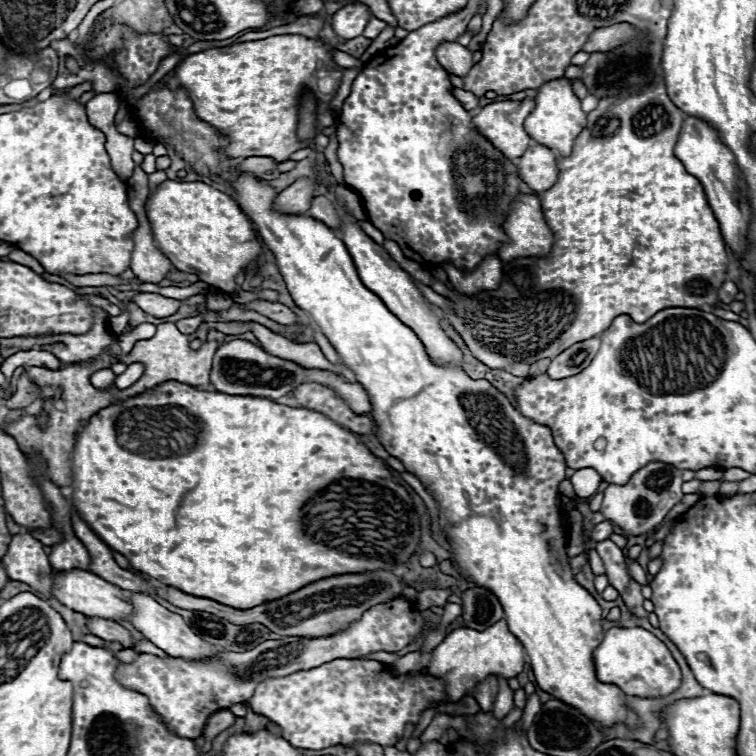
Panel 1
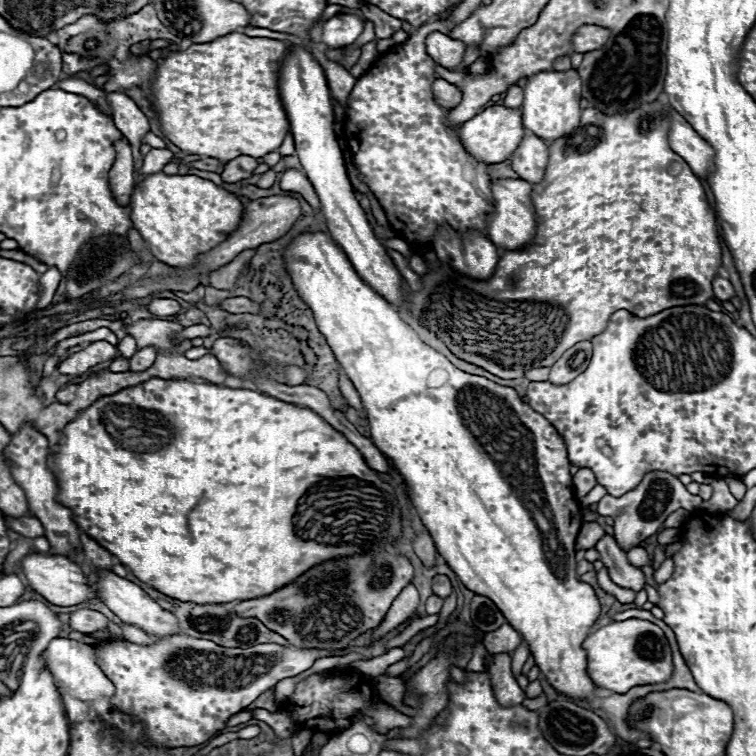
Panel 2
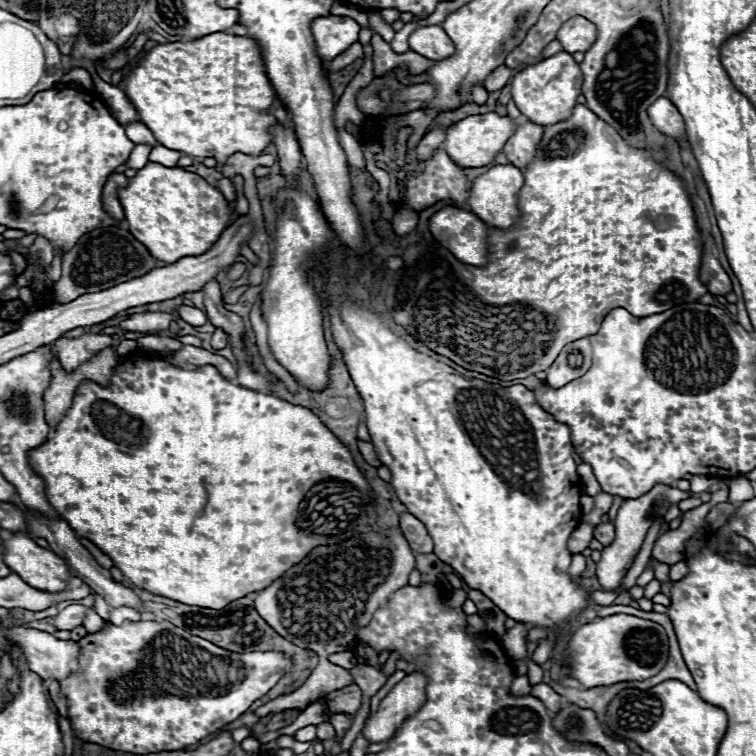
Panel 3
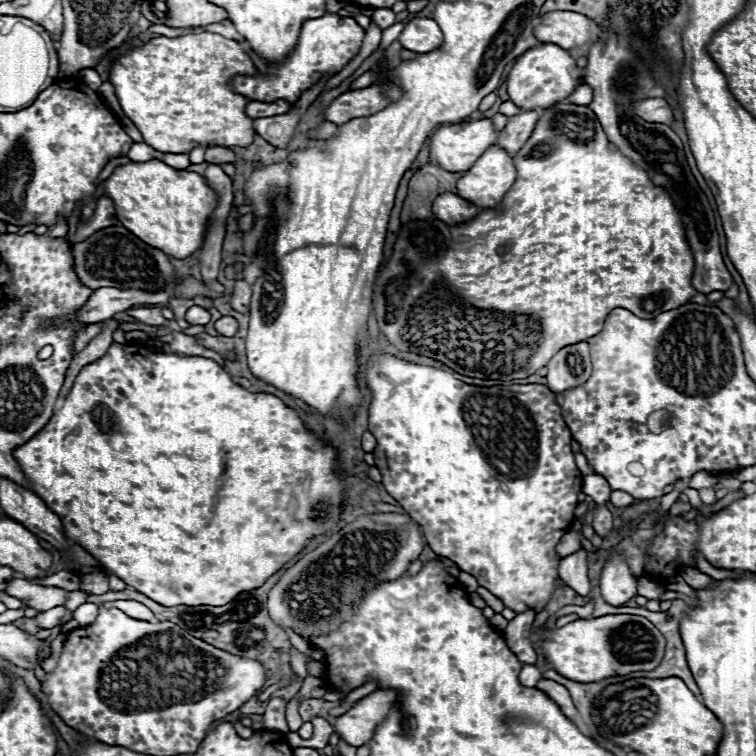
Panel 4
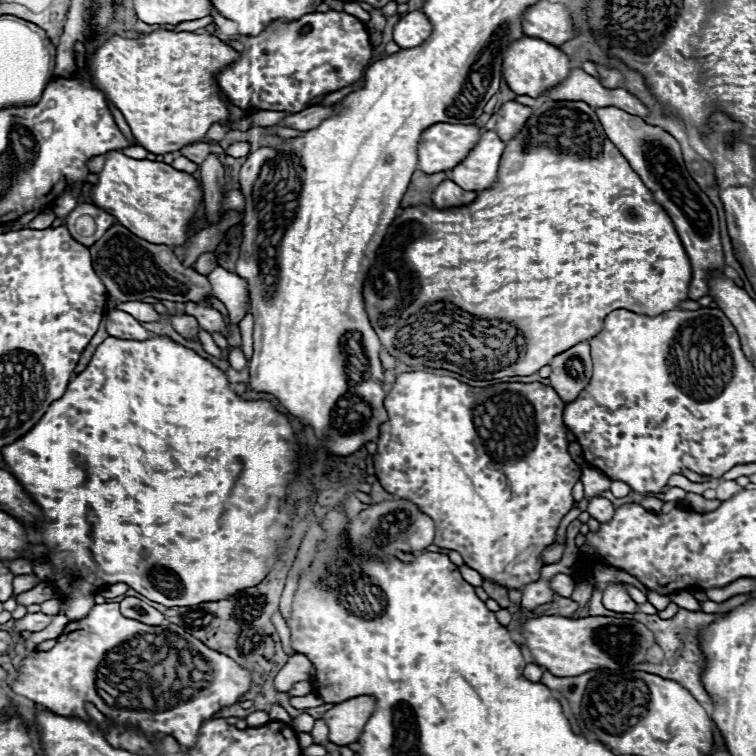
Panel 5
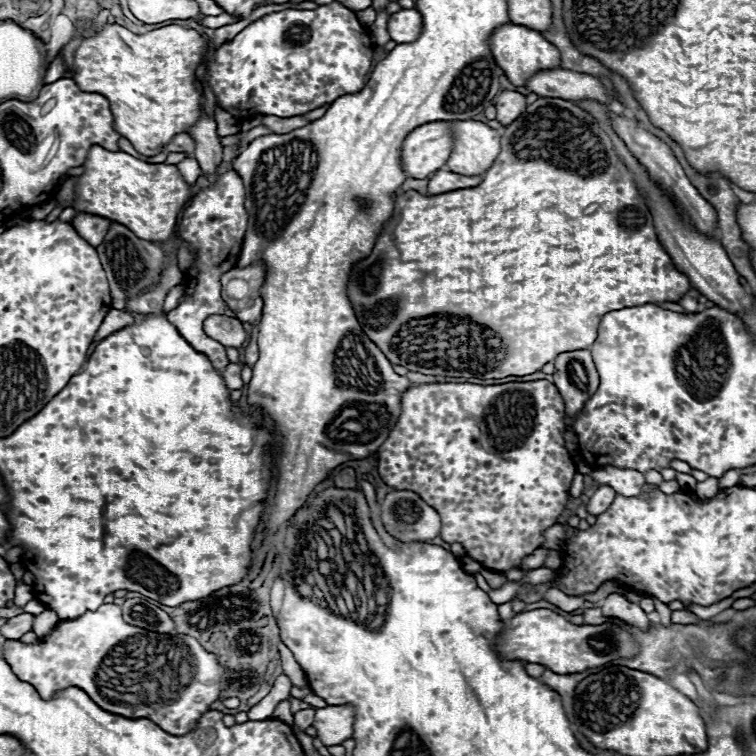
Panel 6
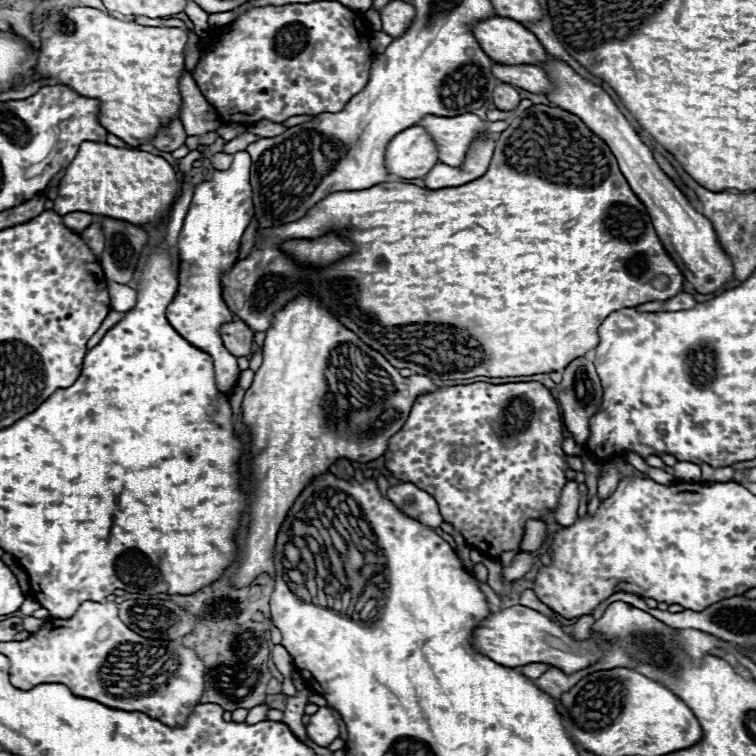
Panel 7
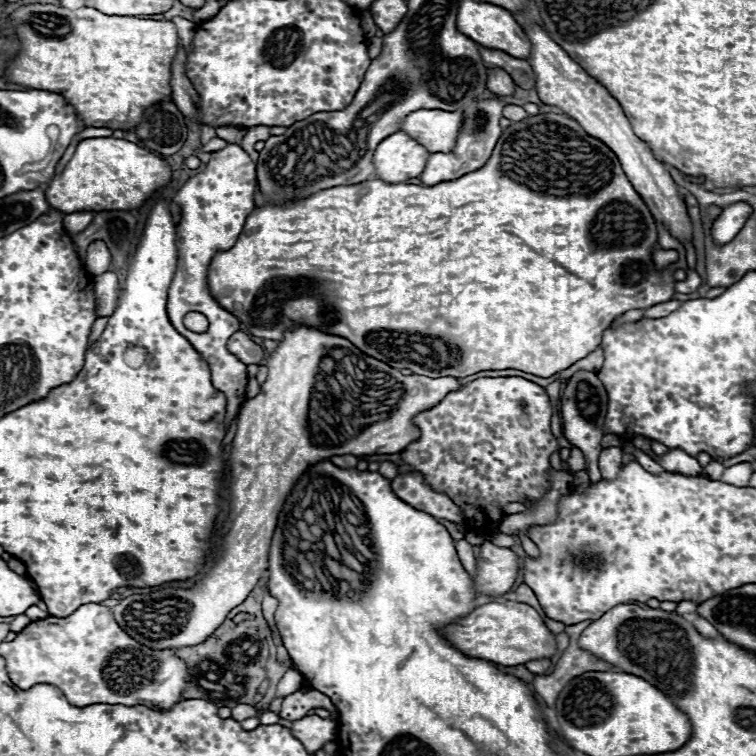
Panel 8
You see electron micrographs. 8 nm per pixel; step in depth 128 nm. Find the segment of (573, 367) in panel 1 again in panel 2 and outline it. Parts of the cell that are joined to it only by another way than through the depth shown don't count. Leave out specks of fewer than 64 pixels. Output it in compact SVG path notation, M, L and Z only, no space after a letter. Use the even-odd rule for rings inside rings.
M588 340L574 344L568 348L562 358L550 368L550 382L552 384L566 384L574 380L578 374L582 374L590 362L592 356L592 344Z

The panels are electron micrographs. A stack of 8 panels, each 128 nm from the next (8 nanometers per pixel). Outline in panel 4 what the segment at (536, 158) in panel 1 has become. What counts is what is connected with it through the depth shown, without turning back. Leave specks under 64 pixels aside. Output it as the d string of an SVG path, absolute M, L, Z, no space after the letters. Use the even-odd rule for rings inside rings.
M522 112L510 116L506 128L500 130L498 146L506 150L510 156L516 156L518 148L522 148L522 144L526 144L526 140L530 138L530 132L534 132L536 122L538 122L538 112Z

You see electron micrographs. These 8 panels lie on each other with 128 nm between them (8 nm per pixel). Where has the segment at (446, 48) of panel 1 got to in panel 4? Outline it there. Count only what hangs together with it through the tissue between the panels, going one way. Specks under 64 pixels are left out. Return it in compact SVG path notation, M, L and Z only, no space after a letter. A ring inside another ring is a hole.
M414 18L400 34L400 44L412 52L432 52L442 46L442 30L432 18Z

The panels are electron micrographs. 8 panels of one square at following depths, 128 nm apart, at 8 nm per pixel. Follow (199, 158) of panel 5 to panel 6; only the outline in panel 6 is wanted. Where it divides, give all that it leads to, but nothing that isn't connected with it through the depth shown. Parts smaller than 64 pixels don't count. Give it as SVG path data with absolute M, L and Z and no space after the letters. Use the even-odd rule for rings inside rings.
M176 134L172 142L166 146L166 152L184 152L186 156L192 156L194 140L188 134Z

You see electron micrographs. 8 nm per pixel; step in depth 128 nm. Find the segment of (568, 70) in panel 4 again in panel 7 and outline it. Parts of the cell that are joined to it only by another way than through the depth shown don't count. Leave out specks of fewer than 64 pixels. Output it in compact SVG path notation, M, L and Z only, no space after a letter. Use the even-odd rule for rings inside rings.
M494 16L476 22L472 30L482 50L502 64L542 64L550 60L536 34L510 18Z

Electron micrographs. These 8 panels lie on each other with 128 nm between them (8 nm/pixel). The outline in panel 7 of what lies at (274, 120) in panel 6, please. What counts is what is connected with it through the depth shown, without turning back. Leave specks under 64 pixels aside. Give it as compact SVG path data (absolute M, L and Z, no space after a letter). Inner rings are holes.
M260 120L254 126L250 126L250 132L258 134L260 138L272 138L272 136L286 132L286 126L278 124L278 122L270 122L270 120Z

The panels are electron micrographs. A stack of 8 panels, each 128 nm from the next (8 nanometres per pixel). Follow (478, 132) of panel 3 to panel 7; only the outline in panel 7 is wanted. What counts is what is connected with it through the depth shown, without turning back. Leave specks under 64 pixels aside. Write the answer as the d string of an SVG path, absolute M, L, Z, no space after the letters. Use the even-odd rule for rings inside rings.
M412 126L396 134L386 148L386 168L400 178L424 178L438 162L434 138L422 126Z

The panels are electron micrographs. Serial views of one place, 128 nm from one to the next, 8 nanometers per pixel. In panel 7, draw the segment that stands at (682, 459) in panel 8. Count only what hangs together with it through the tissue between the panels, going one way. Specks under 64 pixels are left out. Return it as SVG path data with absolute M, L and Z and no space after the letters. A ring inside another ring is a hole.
M678 462L674 466L674 476L684 482L700 482L700 466L692 462Z

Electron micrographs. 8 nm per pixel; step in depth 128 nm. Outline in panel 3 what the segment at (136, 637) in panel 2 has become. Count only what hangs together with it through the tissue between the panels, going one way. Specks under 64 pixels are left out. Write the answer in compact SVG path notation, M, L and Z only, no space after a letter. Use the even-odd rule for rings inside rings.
M122 606L122 608L110 608L110 622L112 624L122 624L124 620L138 622L138 620L142 620L142 614L136 612L136 610L132 610L132 608L126 608L126 606Z

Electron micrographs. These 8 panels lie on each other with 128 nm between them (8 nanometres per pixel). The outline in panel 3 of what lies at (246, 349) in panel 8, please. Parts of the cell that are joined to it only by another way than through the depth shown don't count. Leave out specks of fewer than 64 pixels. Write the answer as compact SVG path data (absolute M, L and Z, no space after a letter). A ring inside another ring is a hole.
M176 306L176 314L184 320L184 322L188 322L188 324L192 324L192 326L204 326L206 324L206 314L202 312L202 310L198 310L198 308L192 308L192 306Z

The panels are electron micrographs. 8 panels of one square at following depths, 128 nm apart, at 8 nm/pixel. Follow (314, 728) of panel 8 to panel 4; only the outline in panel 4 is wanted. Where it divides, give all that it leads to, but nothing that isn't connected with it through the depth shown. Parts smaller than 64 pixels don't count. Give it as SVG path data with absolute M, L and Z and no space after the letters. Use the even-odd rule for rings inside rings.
M376 690L362 698L352 710L336 718L336 734L352 746L368 744L374 738L374 728L386 720L398 696L398 690Z

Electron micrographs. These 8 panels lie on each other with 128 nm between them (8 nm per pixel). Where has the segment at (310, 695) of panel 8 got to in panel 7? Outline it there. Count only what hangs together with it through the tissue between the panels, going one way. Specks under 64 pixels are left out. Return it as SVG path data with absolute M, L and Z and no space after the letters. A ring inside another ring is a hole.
M302 690L302 692L296 692L296 696L290 696L288 704L286 704L286 710L284 710L284 720L282 720L298 736L298 740L302 740L304 744L310 744L310 740L306 736L306 730L304 730L304 722L302 722L304 708L308 704L310 694L312 694L310 690Z

